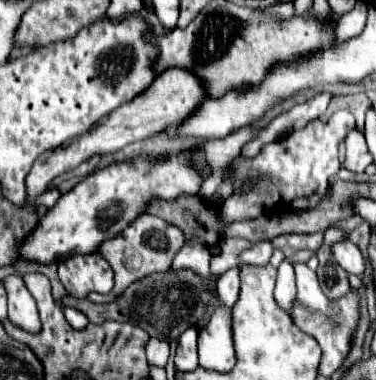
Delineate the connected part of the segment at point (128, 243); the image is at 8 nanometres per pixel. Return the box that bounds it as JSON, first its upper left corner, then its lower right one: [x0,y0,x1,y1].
[90,214,184,304]

